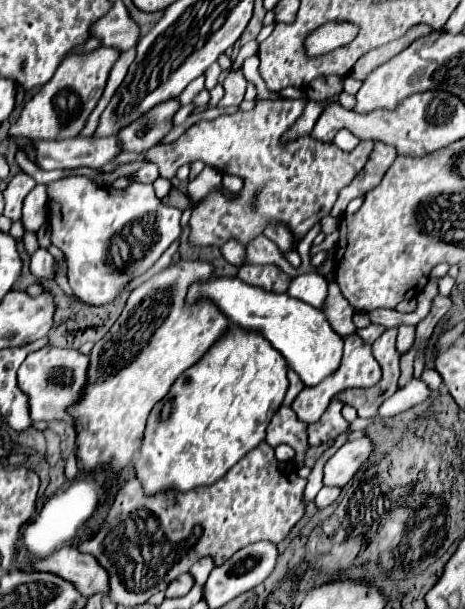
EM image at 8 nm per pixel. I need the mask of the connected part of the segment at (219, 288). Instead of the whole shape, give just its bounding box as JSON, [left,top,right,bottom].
[187,277,343,387]

